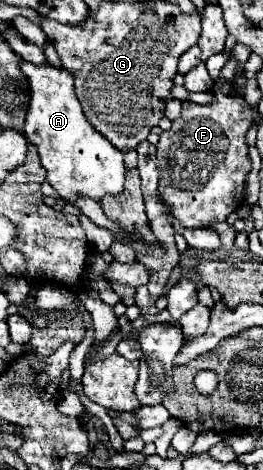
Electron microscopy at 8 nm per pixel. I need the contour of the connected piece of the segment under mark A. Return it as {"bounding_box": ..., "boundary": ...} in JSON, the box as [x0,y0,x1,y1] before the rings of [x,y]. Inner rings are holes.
{"bounding_box":[22,63,126,203],"boundary":[[[22,63],[22,71],[30,81],[30,111],[26,115],[24,135],[36,145],[42,165],[48,171],[48,183],[66,201],[78,201],[78,197],[102,203],[104,197],[118,197],[124,191],[126,167],[124,155],[112,147],[84,117],[80,101],[74,93],[74,77],[64,69],[52,65],[36,67]]]}

